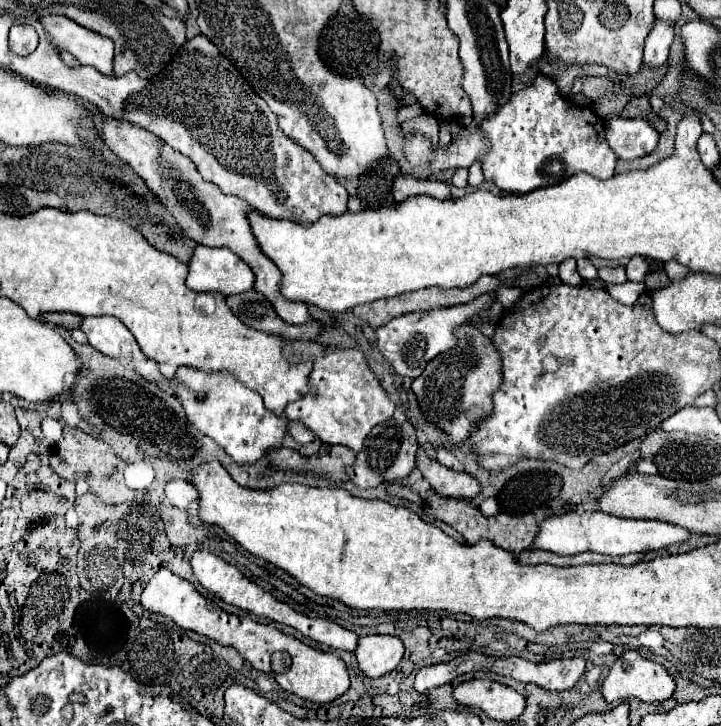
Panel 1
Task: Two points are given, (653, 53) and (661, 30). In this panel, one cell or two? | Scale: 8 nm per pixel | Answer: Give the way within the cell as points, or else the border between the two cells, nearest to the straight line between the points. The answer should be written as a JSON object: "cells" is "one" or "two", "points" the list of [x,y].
{"cells":"one","points":[[649,51]]}

